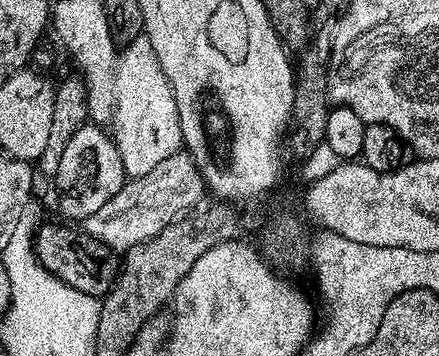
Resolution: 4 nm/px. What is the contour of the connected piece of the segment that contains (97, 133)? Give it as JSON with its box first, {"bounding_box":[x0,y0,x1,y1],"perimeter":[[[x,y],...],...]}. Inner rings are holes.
{"bounding_box":[54,126,126,221],"perimeter":[[[85,126],[77,130],[65,146],[54,181],[60,195],[60,212],[68,219],[65,221],[85,221],[118,194],[126,181],[124,163],[113,137],[103,127]]]}

